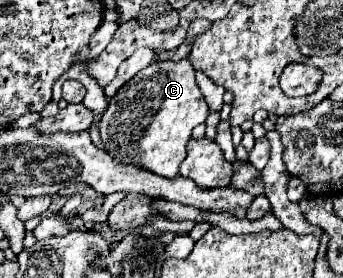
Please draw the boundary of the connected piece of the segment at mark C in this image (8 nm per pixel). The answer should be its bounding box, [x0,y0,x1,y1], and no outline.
[100,59,208,179]

